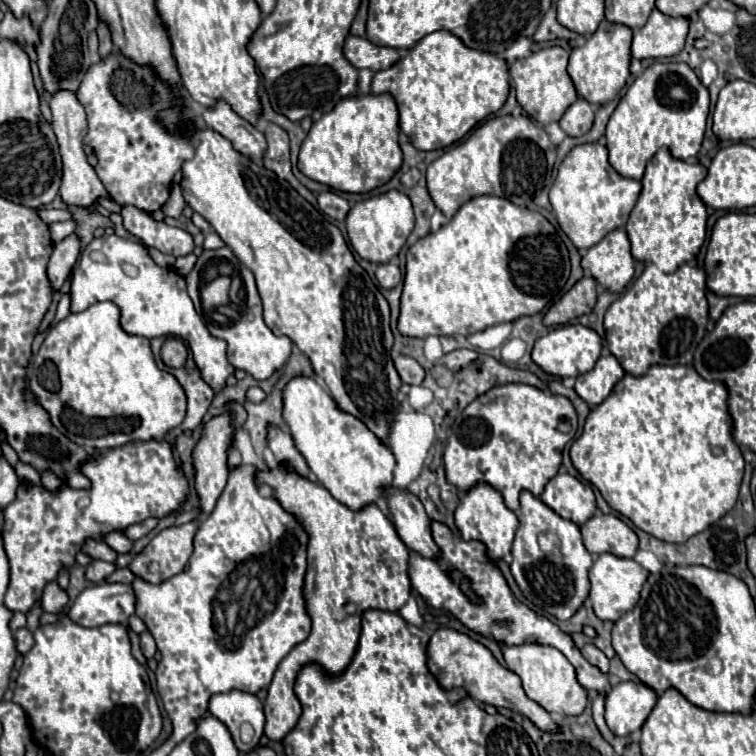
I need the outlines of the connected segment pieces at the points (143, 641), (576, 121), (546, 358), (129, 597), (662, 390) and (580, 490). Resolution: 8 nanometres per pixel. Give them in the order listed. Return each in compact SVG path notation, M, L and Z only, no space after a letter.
M142 632L142 634L140 634L140 648L142 648L142 652L144 652L146 658L155 656L156 642L154 642L154 638L152 638L150 632Z
M578 98L560 118L560 126L568 136L586 134L592 128L592 122L594 122L594 110L592 104L588 104L584 98Z
M568 324L552 328L548 334L540 336L534 344L532 360L544 372L564 378L564 376L580 376L592 370L596 360L600 358L600 352L602 352L602 338L592 328L586 328L582 324Z
M102 582L86 588L70 608L70 618L80 626L124 624L136 610L136 594L130 584Z
M656 364L644 376L626 374L616 384L614 392L590 412L590 416L586 418L582 436L578 440L574 440L574 444L570 446L570 458L572 458L574 468L582 474L582 478L592 482L600 490L604 500L616 512L630 518L640 530L644 530L644 532L648 532L648 534L652 534L652 536L656 536L664 542L674 542L674 544L684 544L690 536L706 530L708 526L718 522L726 512L730 512L736 504L742 474L744 474L744 458L742 458L742 452L740 452L740 448L738 448L738 444L734 442L734 436L732 436L732 416L730 416L730 410L728 410L728 388L724 386L724 382L710 382L710 380L700 378L700 374L696 374L694 366Z
M556 474L544 488L540 500L562 518L582 526L596 512L596 496L590 484L570 474Z

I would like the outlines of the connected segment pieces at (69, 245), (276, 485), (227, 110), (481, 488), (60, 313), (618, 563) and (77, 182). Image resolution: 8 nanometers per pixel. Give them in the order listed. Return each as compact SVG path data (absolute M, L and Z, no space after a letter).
M70 234L60 244L54 246L54 252L48 262L48 280L52 284L52 290L60 290L62 284L68 280L76 260L80 256L80 242L76 234Z
M280 464L276 468L258 470L256 482L260 486L270 486L280 506L296 516L308 534L310 566L304 576L302 592L306 612L312 620L312 632L278 664L264 702L264 734L270 740L280 742L296 726L302 714L300 700L294 694L298 672L308 664L318 664L326 674L340 676L354 658L362 614L372 608L396 612L408 602L408 548L376 504L368 504L354 512L338 502L320 482L304 478L296 474L296 470L288 470L288 466Z
M218 102L214 108L204 110L202 120L206 128L230 140L234 150L238 150L240 154L246 154L256 160L264 158L266 150L264 134L258 128L254 128L250 122L240 118L226 102Z
M476 484L472 490L468 490L462 498L460 498L460 504L456 508L456 526L460 530L460 536L464 540L478 540L486 544L486 550L488 550L488 556L498 562L502 558L508 558L510 554L510 548L512 548L512 540L514 540L514 534L518 530L518 518L516 514L504 504L504 498L502 494L492 488L490 484Z
M62 294L60 302L58 302L58 310L56 310L56 316L54 316L54 324L58 324L64 316L70 314L70 296L68 294Z
M608 552L600 554L590 568L590 584L592 584L590 602L592 602L596 616L602 620L614 622L620 618L620 614L632 610L640 598L640 590L642 590L642 584L646 582L646 578L648 578L648 572L636 560L620 558L620 556L608 554Z
M56 90L56 94L52 94L52 100L50 100L50 110L52 110L52 116L54 116L52 128L54 128L54 134L58 138L60 154L62 154L62 162L64 162L60 196L62 196L62 200L66 204L80 206L80 208L86 208L86 210L94 212L94 204L98 204L98 198L108 196L108 192L106 192L104 184L100 182L96 170L88 164L84 148L82 148L82 138L88 132L84 106L76 98L76 92L72 92L72 90Z

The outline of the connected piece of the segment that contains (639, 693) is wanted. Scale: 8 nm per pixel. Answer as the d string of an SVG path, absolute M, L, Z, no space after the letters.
M620 682L606 694L606 724L616 736L628 736L642 728L658 696L642 682Z

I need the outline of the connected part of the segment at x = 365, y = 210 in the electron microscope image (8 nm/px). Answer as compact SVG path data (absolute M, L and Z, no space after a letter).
M388 190L384 194L356 202L346 216L346 230L352 248L364 260L376 264L384 264L396 258L400 248L406 244L406 238L412 232L412 228L414 228L412 202L406 194L400 194L400 190Z

